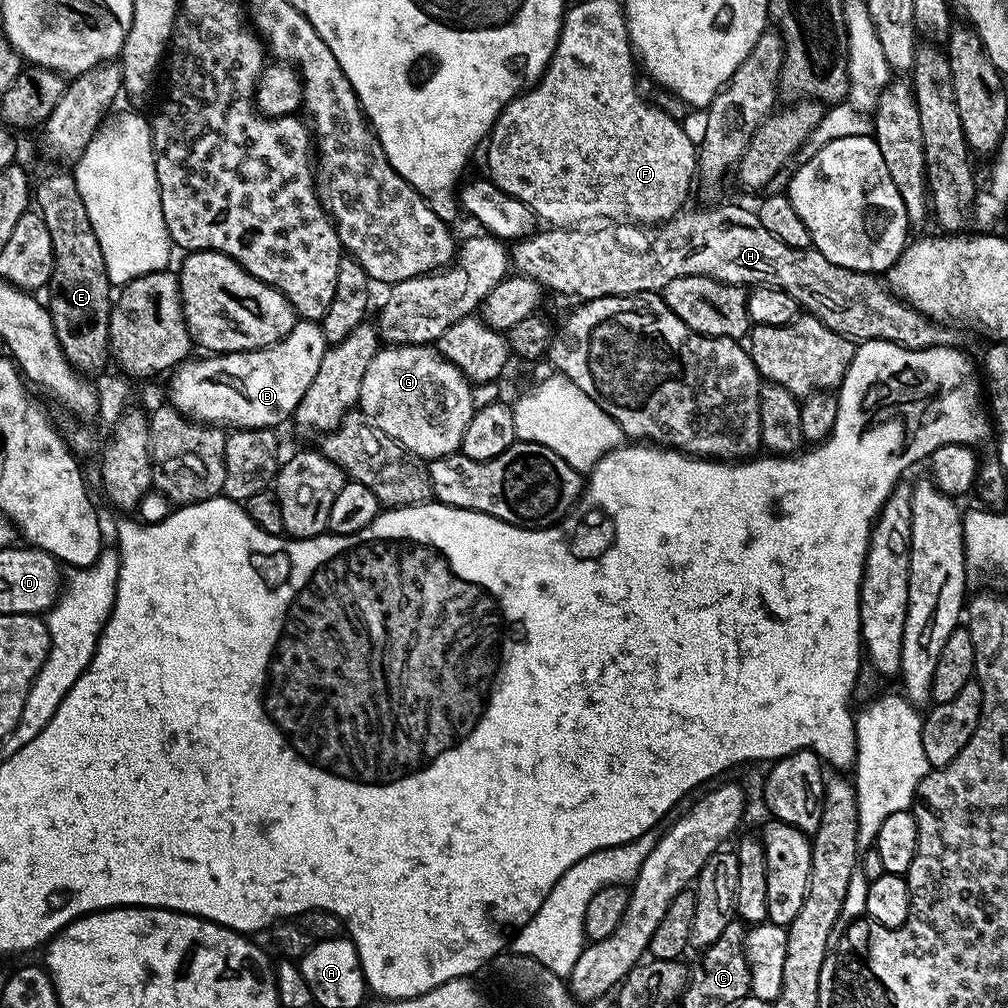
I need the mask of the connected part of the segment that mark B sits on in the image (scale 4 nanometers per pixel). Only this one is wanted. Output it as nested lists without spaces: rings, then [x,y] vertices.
[[[297,319],[290,334],[269,348],[204,354],[201,360],[185,360],[171,373],[170,403],[185,415],[217,426],[275,429],[276,424],[295,413],[329,347],[317,321]]]

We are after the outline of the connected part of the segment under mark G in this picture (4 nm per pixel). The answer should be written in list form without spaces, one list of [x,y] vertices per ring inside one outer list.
[[[427,344],[381,347],[366,366],[359,411],[407,452],[425,461],[453,455],[473,414],[472,384],[453,364]]]

